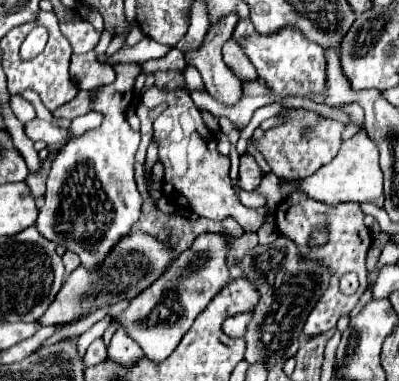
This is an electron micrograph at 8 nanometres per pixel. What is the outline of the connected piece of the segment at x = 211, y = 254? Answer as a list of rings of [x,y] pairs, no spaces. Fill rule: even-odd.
[[[203,233],[195,239],[193,247],[179,253],[179,257],[171,263],[161,279],[157,279],[149,289],[131,299],[129,307],[119,315],[113,315],[111,321],[119,323],[139,343],[145,351],[145,357],[153,363],[161,363],[167,359],[183,339],[183,335],[191,329],[195,317],[209,305],[209,301],[219,293],[219,289],[227,283],[227,239],[219,233]]]

